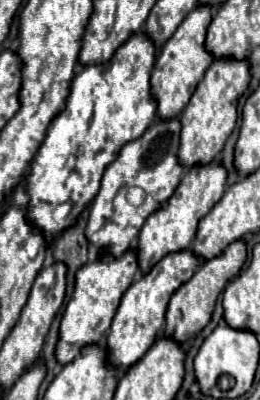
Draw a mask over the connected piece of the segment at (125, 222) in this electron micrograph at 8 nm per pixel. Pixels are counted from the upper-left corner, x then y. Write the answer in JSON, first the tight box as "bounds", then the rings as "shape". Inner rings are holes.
{"bounds":[85,119,183,257],"shape":[[[157,119],[153,121],[153,129],[149,125],[145,135],[127,143],[121,149],[119,157],[107,167],[101,181],[101,189],[89,207],[89,219],[85,227],[85,237],[91,245],[97,247],[99,255],[107,253],[121,257],[125,251],[129,251],[145,219],[153,211],[157,211],[157,207],[165,207],[167,199],[177,189],[183,173],[183,167],[177,159],[179,133],[181,133],[179,119],[171,119],[171,121]],[[129,187],[141,187],[145,191],[145,201],[139,207],[127,201]]]}

